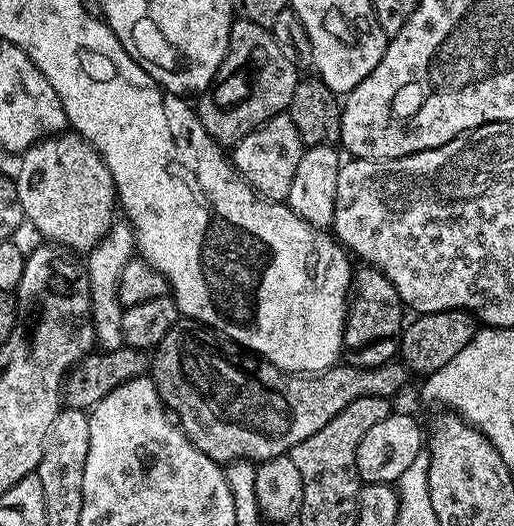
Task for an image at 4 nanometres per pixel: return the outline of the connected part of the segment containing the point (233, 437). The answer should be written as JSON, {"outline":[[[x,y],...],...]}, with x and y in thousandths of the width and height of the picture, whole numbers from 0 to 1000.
{"outline":[[[348,612],[327,627],[327,635],[319,635],[319,643],[311,643],[307,660],[298,663],[288,707],[317,768],[342,793],[374,848],[434,886],[451,875],[508,878],[554,867],[566,852],[591,840],[591,833],[607,833],[615,817],[638,810],[638,802],[646,802],[669,772],[693,764],[693,757],[767,757],[788,734],[794,717],[794,702],[780,688],[741,692],[730,700],[687,700],[683,692],[665,688],[625,711],[566,711],[453,650],[434,650],[422,631],[375,612]]]}

